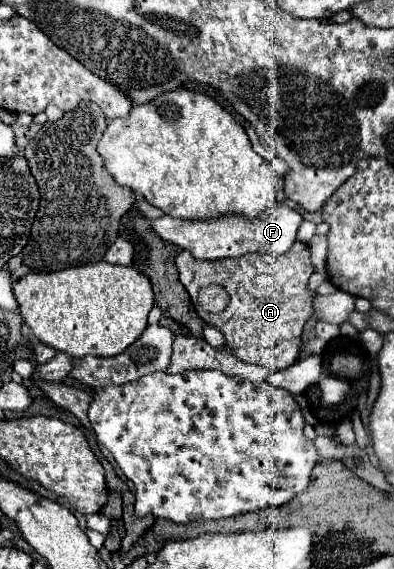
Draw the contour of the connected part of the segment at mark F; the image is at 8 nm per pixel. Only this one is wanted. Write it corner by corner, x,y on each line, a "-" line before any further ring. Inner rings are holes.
278,205
274,209
262,211
254,219
242,217
242,215
238,217
234,213
228,213
216,219
206,219
206,221
172,219
164,215
162,219
156,219
150,225
164,241
174,243
182,249
188,249
196,259
230,259
230,257
242,257
246,253
268,253
268,255
286,253
296,241
300,223
302,223
302,215
296,209

